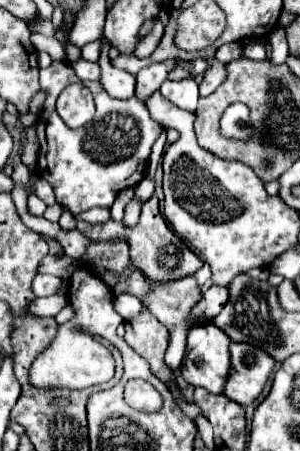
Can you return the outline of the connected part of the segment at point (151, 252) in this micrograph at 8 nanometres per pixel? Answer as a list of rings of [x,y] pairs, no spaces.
[[[152,196],[150,200],[146,200],[142,204],[142,214],[140,214],[140,222],[134,228],[124,228],[122,224],[108,220],[106,224],[88,224],[84,220],[78,220],[78,230],[88,236],[92,242],[98,240],[98,236],[126,236],[126,242],[130,244],[130,270],[126,270],[120,278],[120,282],[116,284],[114,292],[116,294],[124,294],[126,288],[126,280],[130,276],[132,270],[138,270],[142,276],[146,276],[146,280],[152,282],[166,282],[166,280],[180,280],[186,276],[196,274],[198,268],[202,268],[202,260],[186,246],[186,242],[176,236],[166,220],[160,214],[160,206],[158,206],[158,196]]]

